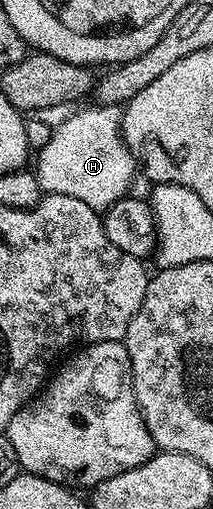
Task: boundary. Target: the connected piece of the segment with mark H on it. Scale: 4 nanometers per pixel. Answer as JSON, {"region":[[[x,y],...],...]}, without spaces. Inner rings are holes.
{"region":[[[90,104],[87,110],[76,111],[51,129],[48,144],[37,151],[36,158],[43,192],[76,196],[76,200],[84,200],[84,204],[99,212],[127,197],[134,174],[136,178],[134,157],[122,140],[122,110],[116,106]]]}

